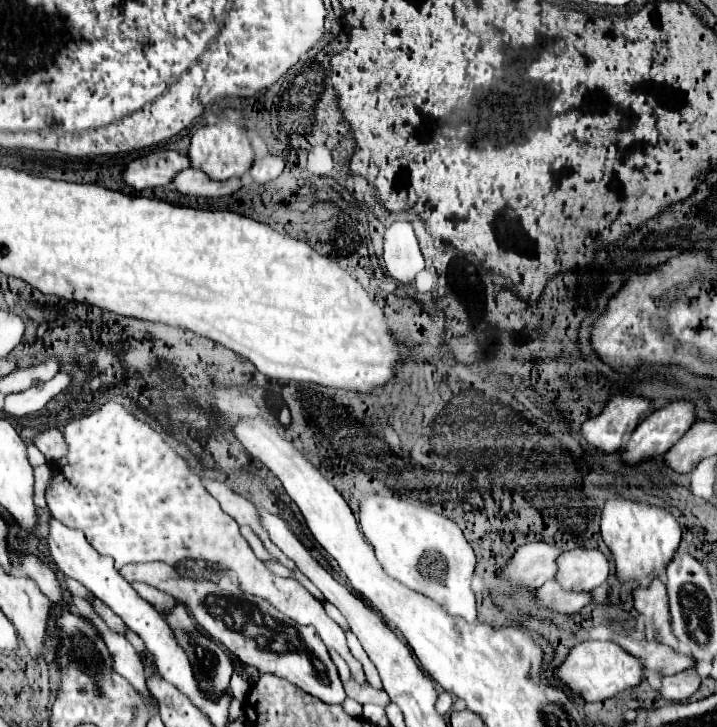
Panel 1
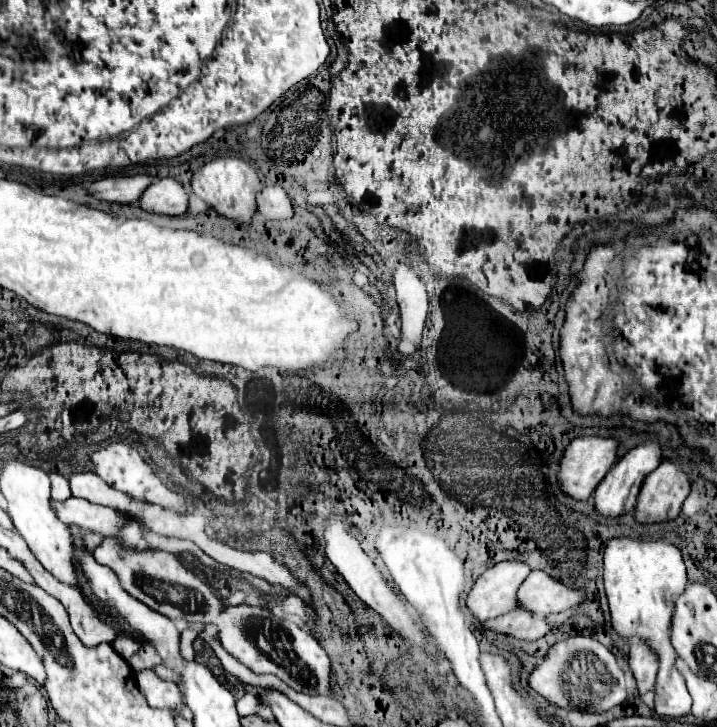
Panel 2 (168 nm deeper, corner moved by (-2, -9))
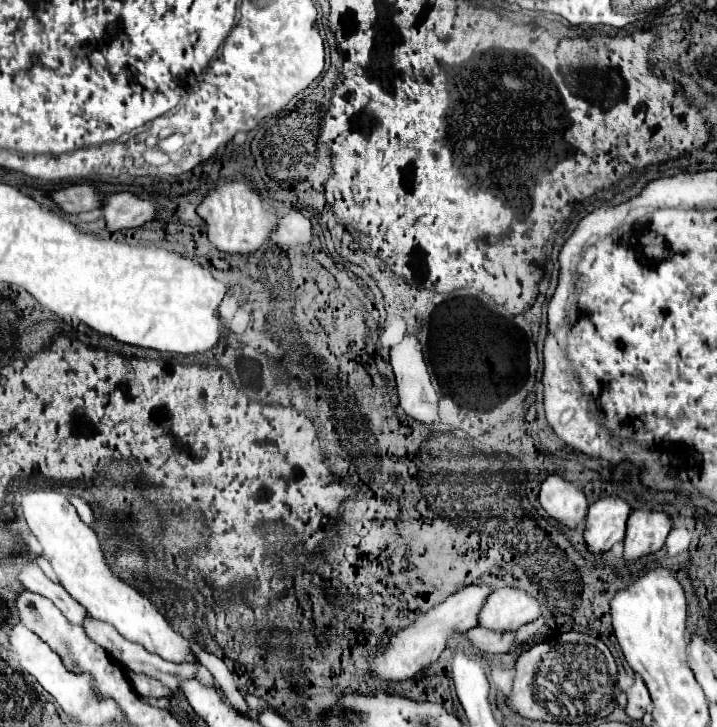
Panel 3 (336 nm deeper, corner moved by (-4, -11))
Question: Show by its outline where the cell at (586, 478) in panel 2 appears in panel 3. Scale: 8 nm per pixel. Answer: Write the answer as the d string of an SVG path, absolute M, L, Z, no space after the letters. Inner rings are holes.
M559 474L547 476L547 480L541 484L539 500L551 518L569 528L583 524L589 508L585 488Z

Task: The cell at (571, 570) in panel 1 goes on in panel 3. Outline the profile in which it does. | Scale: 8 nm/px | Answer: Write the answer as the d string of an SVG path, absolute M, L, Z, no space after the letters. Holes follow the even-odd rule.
M505 586L493 592L481 610L481 626L493 630L515 630L543 614L543 604L523 588Z

